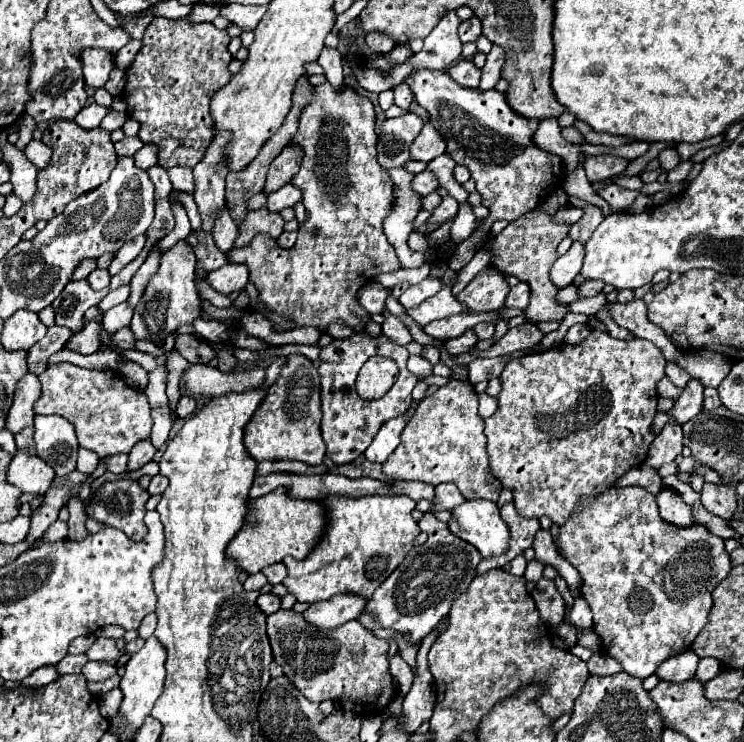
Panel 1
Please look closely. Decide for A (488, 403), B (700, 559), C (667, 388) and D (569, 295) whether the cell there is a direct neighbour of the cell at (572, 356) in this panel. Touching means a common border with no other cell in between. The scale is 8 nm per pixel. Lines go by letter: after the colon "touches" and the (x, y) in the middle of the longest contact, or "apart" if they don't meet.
A: touches (495, 411)
B: touches (584, 503)
C: touches (657, 385)
D: apart

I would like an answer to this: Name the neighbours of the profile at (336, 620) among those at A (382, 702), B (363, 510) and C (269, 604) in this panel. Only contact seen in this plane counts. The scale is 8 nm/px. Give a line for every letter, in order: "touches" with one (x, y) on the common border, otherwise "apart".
A: touches (326, 628)
B: touches (338, 594)
C: apart

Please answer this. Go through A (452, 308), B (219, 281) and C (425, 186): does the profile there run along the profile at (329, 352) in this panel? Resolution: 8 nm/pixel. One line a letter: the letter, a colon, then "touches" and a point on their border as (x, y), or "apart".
A: apart
B: apart
C: apart

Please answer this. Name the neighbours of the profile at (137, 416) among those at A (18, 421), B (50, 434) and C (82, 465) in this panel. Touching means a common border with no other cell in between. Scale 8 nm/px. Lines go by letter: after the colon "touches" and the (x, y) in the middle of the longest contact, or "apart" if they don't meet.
A: touches (39, 395)
B: touches (63, 418)
C: touches (90, 450)

